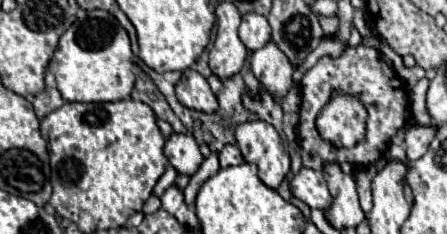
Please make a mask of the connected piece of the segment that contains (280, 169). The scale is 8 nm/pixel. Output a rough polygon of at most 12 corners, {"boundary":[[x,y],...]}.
{"boundary":[[272,124],[236,126],[238,148],[272,190],[290,158]]}

